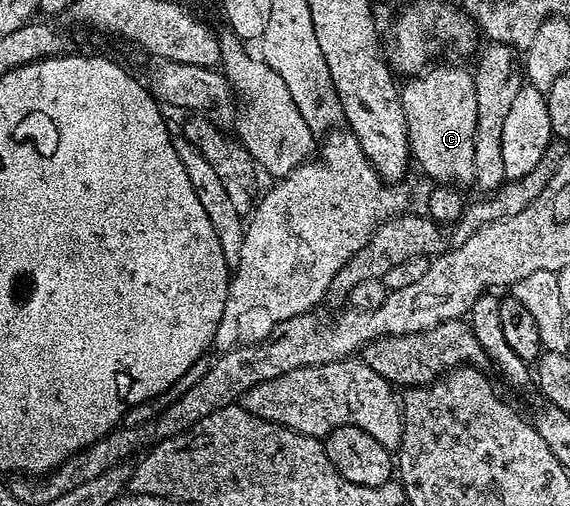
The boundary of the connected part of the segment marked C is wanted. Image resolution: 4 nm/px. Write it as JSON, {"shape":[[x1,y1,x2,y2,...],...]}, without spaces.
{"shape":[[441,63,438,67,429,65,420,73,414,74,406,83,400,84,403,101,403,117,407,117,409,148,412,158,441,185,462,185,474,182,475,169,475,131,479,117,479,104,475,99,475,81,470,68,452,67,449,63]]}

